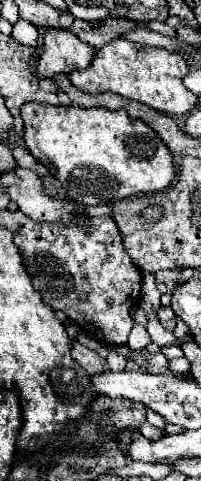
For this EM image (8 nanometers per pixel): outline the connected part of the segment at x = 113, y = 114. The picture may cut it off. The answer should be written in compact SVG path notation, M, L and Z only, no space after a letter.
M30 102L22 108L22 120L28 150L54 174L68 196L80 204L98 206L136 194L164 192L176 176L172 152L160 136L142 120L130 118L124 110Z

